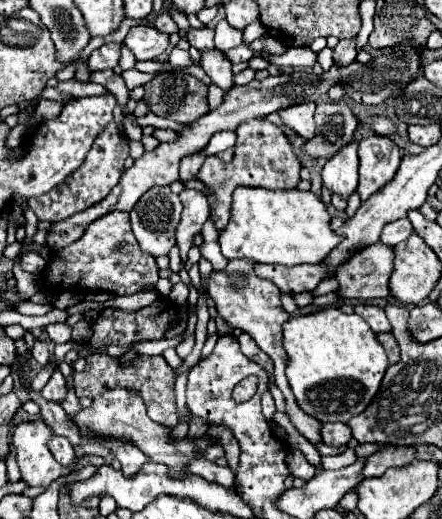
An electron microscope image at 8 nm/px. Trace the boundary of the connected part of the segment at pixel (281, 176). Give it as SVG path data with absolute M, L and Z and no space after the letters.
M251 119L242 123L236 129L237 140L235 144L234 159L230 163L222 163L218 157L208 157L204 167L208 169L208 175L212 171L212 187L216 191L224 191L224 201L230 201L230 195L234 187L246 185L246 187L264 187L264 189L294 189L296 183L300 181L300 161L296 153L292 151L292 145L284 137L284 133L267 119Z

